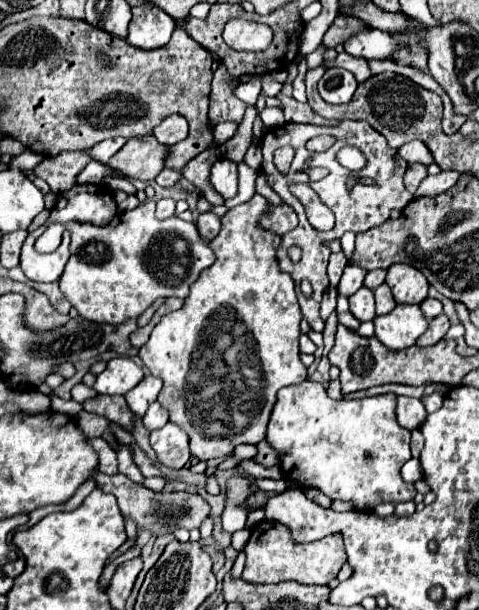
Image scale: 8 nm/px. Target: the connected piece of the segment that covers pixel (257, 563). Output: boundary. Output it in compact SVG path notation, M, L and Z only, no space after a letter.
M262 521L252 527L250 539L244 547L246 567L242 579L248 583L278 583L278 581L296 581L304 585L328 585L330 579L336 579L338 571L346 563L344 541L340 535L330 535L312 543L296 543L290 537L290 529L276 521Z

